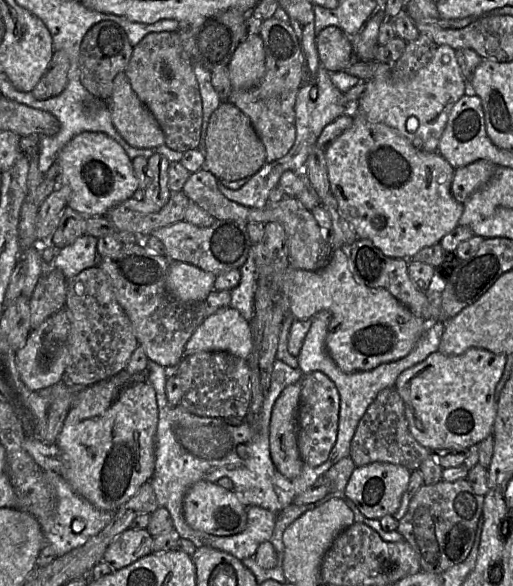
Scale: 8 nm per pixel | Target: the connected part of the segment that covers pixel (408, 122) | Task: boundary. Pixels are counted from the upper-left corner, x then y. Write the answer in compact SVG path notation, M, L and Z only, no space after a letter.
M448 45L437 46L430 62L405 82L393 80L391 66L392 64L377 63L377 71L367 80L367 90L358 101L358 112L371 122L394 128L415 147L437 152L450 111L468 88L456 60L455 50Z

